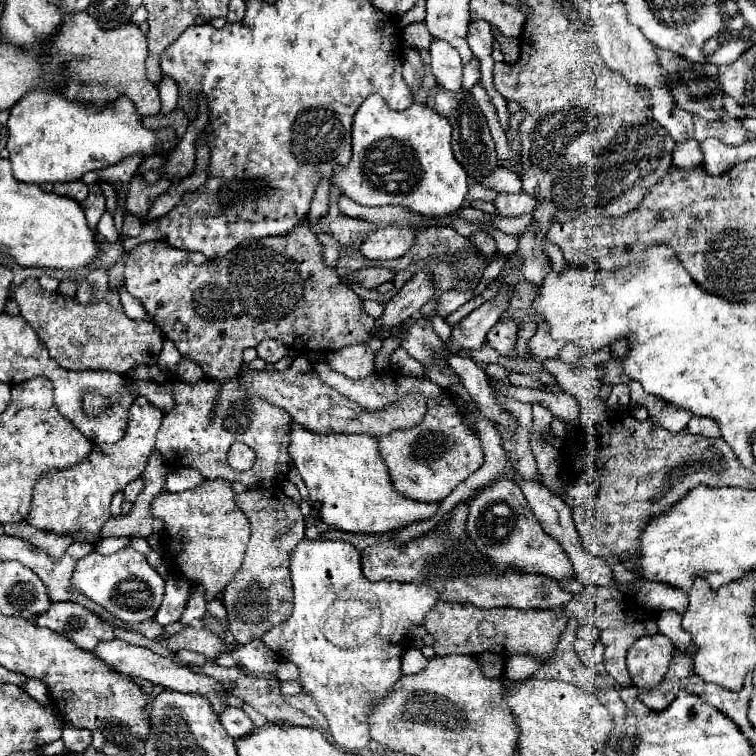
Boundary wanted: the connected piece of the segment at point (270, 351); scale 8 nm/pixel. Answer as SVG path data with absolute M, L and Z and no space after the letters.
M262 340L256 350L258 358L262 358L266 364L276 364L280 358L288 356L288 348L280 340Z

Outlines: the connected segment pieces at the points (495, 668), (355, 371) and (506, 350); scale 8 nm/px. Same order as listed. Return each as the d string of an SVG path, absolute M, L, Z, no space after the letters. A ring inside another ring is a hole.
M484 654L476 658L478 664L484 668L484 674L488 674L490 678L494 676L502 676L502 668L504 668L504 658L498 654Z
M352 344L330 352L328 366L348 378L366 378L374 372L374 350L366 344Z
M500 320L496 326L490 328L488 332L488 344L502 356L516 356L516 334L518 334L518 324L516 320Z

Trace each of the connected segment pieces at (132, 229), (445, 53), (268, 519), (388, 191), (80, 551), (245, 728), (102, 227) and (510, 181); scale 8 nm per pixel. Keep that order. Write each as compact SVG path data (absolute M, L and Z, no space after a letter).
M126 214L126 216L124 216L124 234L126 234L126 236L138 236L140 230L142 230L142 222L140 222L136 216Z
M432 40L430 46L432 56L432 74L436 82L446 90L460 90L462 88L462 62L458 50L446 44L444 40Z
M246 490L236 494L236 504L246 512L252 532L244 562L234 580L226 586L224 606L228 610L232 638L236 644L248 644L260 640L270 628L282 624L292 612L290 550L304 538L304 516L298 504L278 490Z
M378 94L368 96L354 116L352 128L352 160L348 166L334 172L332 184L336 184L344 196L362 206L386 206L400 204L426 216L444 216L456 212L468 192L468 174L452 156L450 146L450 122L428 108L426 104L412 104L398 112L392 110Z
M74 542L70 548L68 548L68 554L74 556L74 558L82 558L86 554L90 554L94 548L94 544L88 544L88 542Z
M226 708L222 714L220 714L220 722L222 726L226 728L226 732L232 736L232 738L238 738L238 736L244 736L246 732L250 732L250 728L254 728L252 720L240 710L240 708Z
M104 214L104 216L102 216L102 220L100 220L98 226L96 226L96 232L98 232L106 242L118 242L118 240L120 240L120 234L116 232L114 220L112 220L110 214Z
M496 168L496 174L472 178L472 182L482 184L486 188L492 188L494 192L506 192L506 194L518 194L518 192L522 192L520 178L514 172L506 170L506 168Z

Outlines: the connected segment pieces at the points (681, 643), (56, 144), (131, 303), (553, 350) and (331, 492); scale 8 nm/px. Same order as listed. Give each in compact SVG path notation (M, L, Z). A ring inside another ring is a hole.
M662 610L656 616L656 624L658 624L660 634L668 636L674 642L674 646L682 648L688 656L694 656L694 644L690 640L690 634L682 630L680 622L682 622L682 616L674 610Z
M36 90L28 92L18 104L10 110L8 120L8 152L14 170L14 178L26 184L56 184L56 182L72 182L80 180L90 170L104 170L112 164L118 164L122 158L132 154L144 154L144 158L156 154L154 146L174 140L174 130L152 132L142 126L142 118L136 114L134 104L126 98L118 98L110 108L94 112L92 106L80 106L76 102L68 102L56 90Z
M120 286L120 300L122 300L124 312L126 312L130 318L148 318L148 314L142 310L142 306L138 304L138 300L136 300L134 296L130 296L124 286Z
M540 322L536 334L530 340L530 350L532 356L536 360L548 360L548 358L556 358L558 352L564 348L564 340L554 340L550 336L550 326L546 322Z
M292 422L290 440L290 456L294 458L294 466L306 482L310 500L314 502L320 518L328 526L354 534L384 534L436 516L436 502L416 502L394 490L392 478L374 438L364 434L320 436Z

